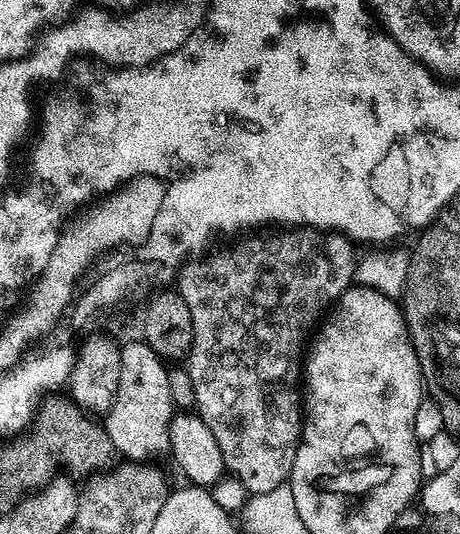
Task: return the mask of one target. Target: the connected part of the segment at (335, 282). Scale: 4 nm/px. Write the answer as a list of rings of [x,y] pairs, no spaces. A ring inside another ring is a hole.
[[[312,227],[269,232],[242,236],[238,245],[214,257],[190,259],[175,278],[176,292],[191,310],[195,327],[187,368],[195,387],[196,412],[215,435],[226,470],[243,483],[249,495],[270,493],[288,482],[297,444],[301,442],[303,389],[299,382],[303,377],[303,354],[311,330],[341,292],[354,284],[355,247],[348,237]]]

